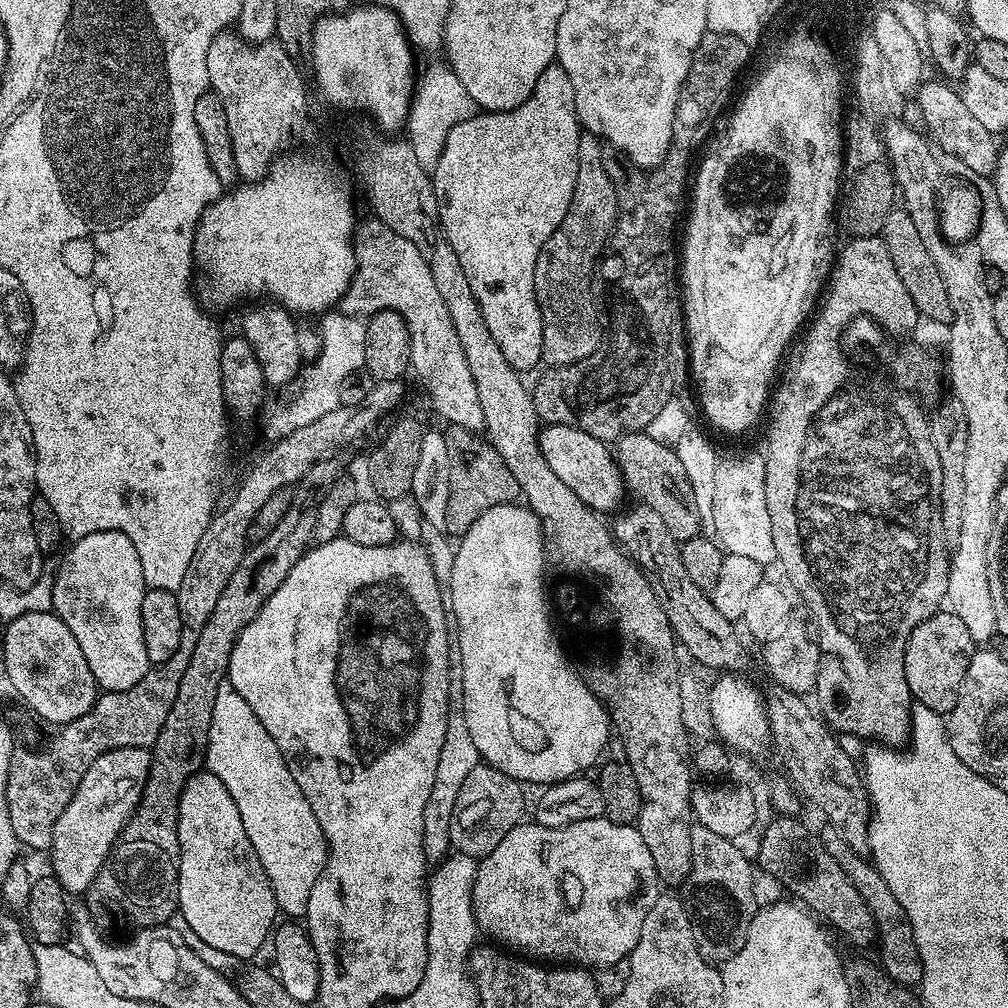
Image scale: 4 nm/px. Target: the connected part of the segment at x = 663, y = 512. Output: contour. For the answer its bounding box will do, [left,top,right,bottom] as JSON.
[614,431,702,542]

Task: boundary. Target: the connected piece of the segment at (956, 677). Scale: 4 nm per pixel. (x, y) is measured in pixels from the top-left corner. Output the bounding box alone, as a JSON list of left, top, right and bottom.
[904,610,974,714]

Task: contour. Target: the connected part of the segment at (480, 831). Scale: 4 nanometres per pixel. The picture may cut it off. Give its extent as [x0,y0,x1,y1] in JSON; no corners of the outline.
[450,763,525,858]

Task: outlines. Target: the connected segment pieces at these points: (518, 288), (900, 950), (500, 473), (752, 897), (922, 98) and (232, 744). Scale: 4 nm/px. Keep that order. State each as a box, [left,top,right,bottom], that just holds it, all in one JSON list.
[[431,63,582,373],[831,846,924,985],[443,426,521,538],[682,822,758,962],[914,80,1000,178],[204,682,328,905]]

